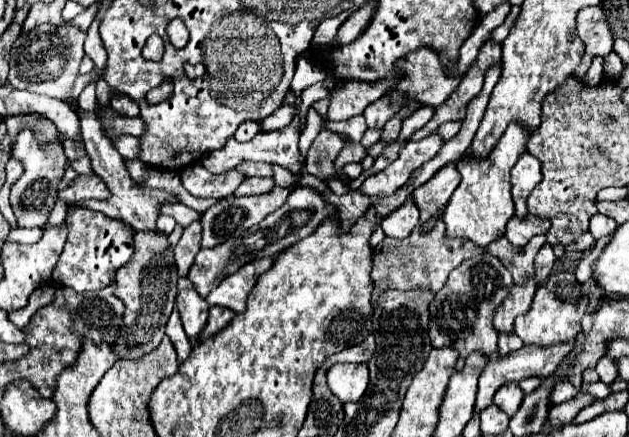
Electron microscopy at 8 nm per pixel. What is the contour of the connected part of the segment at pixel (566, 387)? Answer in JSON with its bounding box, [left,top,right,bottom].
[550,382,576,406]

